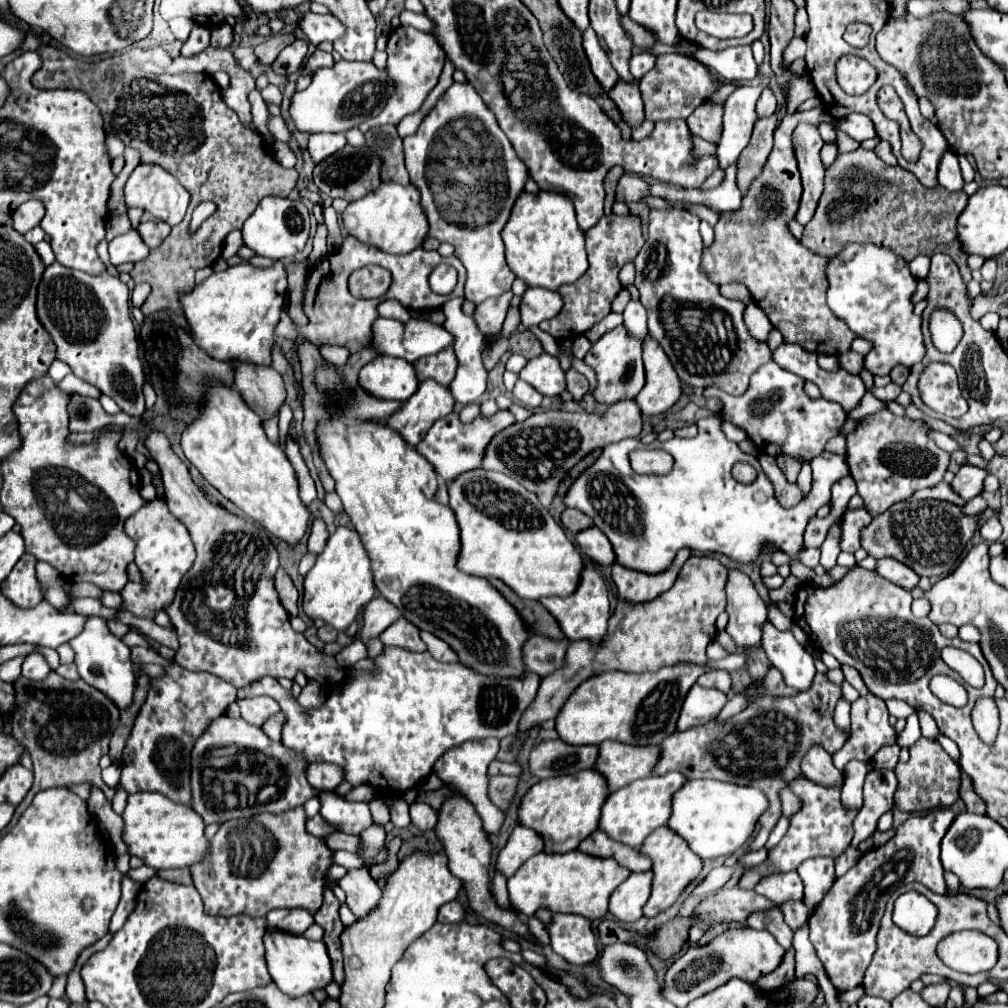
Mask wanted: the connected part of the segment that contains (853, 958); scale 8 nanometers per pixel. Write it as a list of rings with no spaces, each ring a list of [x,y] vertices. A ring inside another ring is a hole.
[[[939,807],[925,815],[909,817],[905,823],[899,825],[891,841],[863,853],[863,861],[851,867],[851,871],[847,871],[843,877],[837,877],[829,893],[815,907],[809,919],[809,941],[813,943],[829,981],[839,993],[855,989],[863,983],[863,973],[877,949],[875,935],[879,929],[879,921],[893,889],[905,883],[919,881],[935,893],[945,893],[939,845],[953,819],[955,811],[951,807]]]

